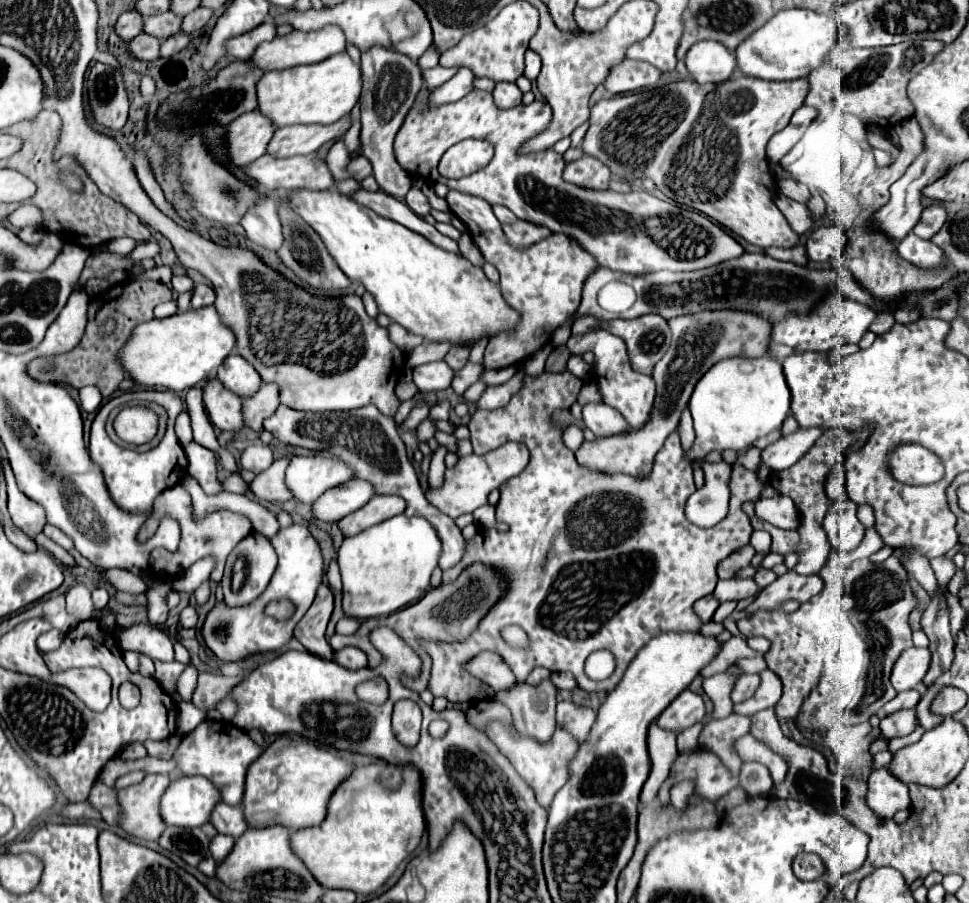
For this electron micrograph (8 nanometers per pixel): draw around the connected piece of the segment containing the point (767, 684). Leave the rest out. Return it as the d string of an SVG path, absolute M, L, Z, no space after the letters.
M762 672L760 674L760 686L756 690L756 694L742 702L740 704L740 714L746 714L746 716L752 716L760 710L766 710L766 708L774 708L776 702L780 700L782 696L782 682L780 678L774 674L774 672Z

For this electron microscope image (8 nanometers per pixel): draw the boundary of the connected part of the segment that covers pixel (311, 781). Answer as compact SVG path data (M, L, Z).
M282 736L274 740L264 754L252 762L246 774L242 808L248 828L280 824L290 830L300 830L318 826L324 820L332 790L350 774L352 768L354 766L340 758L334 750L318 748L318 744L306 738Z

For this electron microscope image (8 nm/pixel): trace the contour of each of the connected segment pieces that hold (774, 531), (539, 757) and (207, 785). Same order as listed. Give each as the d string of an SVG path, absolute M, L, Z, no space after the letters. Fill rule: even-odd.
M744 502L742 510L750 518L754 530L766 530L772 536L772 550L774 552L780 552L780 554L786 556L790 552L800 552L804 548L804 544L802 544L802 540L800 540L796 530L782 530L782 528L776 528L776 526L768 524L768 522L756 518L756 514L754 514L754 502Z
M492 722L486 730L488 738L492 738L492 742L498 746L498 750L512 762L512 766L516 768L516 772L526 780L526 784L534 790L536 794L536 800L542 808L550 808L552 804L552 798L556 796L556 792L568 782L570 778L570 760L576 756L578 752L578 742L572 740L572 736L562 728L558 726L556 728L556 734L552 736L552 742L546 742L546 744L540 744L536 740L530 740L530 738L524 738L524 736L518 736L514 738L500 722Z
M204 776L174 780L160 800L160 816L166 826L202 826L220 802L220 792Z

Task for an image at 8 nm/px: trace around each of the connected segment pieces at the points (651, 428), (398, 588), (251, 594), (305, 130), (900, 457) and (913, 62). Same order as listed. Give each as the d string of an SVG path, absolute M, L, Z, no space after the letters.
M702 310L696 314L684 314L668 320L670 330L674 330L672 346L664 358L654 368L656 380L656 402L650 414L650 420L640 430L630 430L628 434L598 438L594 442L584 442L576 450L576 460L580 466L592 472L604 474L630 474L634 478L648 476L652 462L668 434L672 434L680 422L680 414L686 408L690 394L696 382L714 366L718 360L732 356L758 358L766 356L770 350L772 322L760 314L742 312L742 310Z
M400 514L356 536L344 538L338 550L338 566L340 566L342 584L344 584L344 590L342 590L344 614L350 618L360 618L360 620L378 618L378 616L394 614L396 610L420 600L430 590L430 574L438 566L438 558L440 558L440 540L434 528L430 526L430 522L426 522L420 516L408 518Z
M250 532L228 556L226 570L222 578L222 590L224 590L224 602L228 606L244 606L246 602L256 600L268 586L272 574L276 568L276 552L266 536L260 532Z
M350 116L334 124L308 124L308 126L284 126L278 128L268 142L268 154L274 158L290 158L304 156L316 152L324 142L348 132Z
M902 444L888 452L886 466L902 476L902 484L934 484L944 478L944 464L934 452L928 452L920 444Z
M916 40L884 48L832 50L826 56L826 62L814 68L808 76L810 92L806 96L806 104L820 108L824 102L830 102L838 106L844 114L854 114L866 126L878 126L886 130L890 124L894 126L914 114L914 106L906 96L906 84L914 74L918 74L924 66L932 62L932 58L942 50L942 46L944 42L940 40Z

